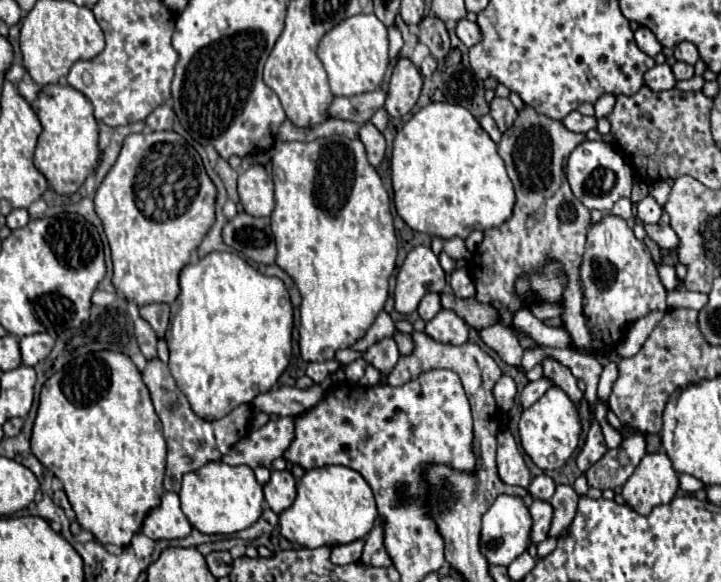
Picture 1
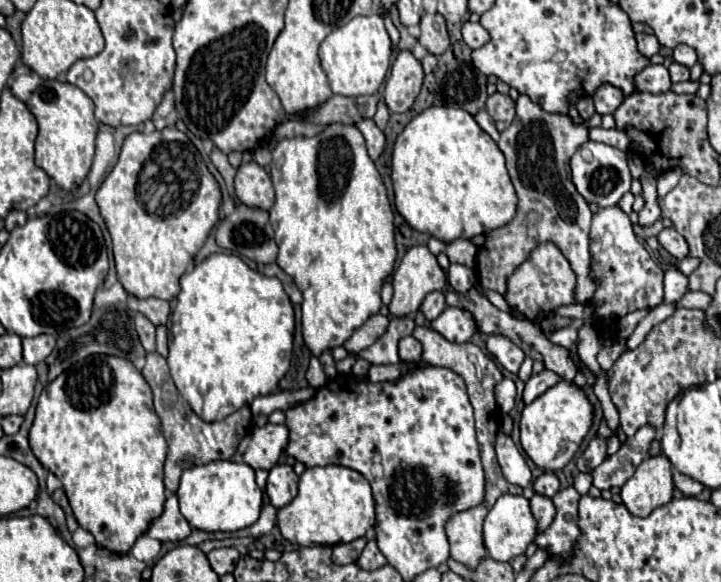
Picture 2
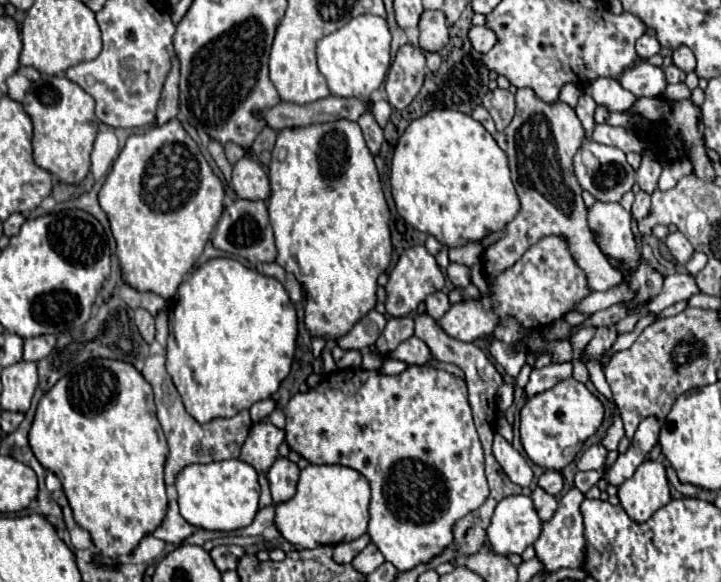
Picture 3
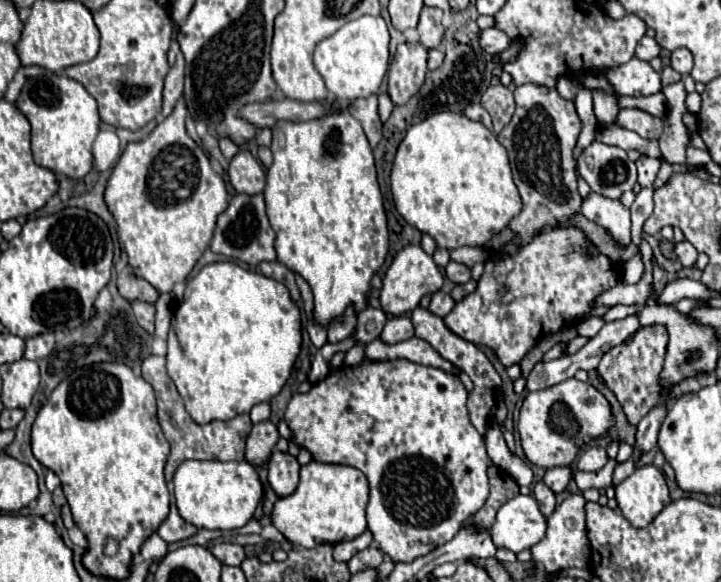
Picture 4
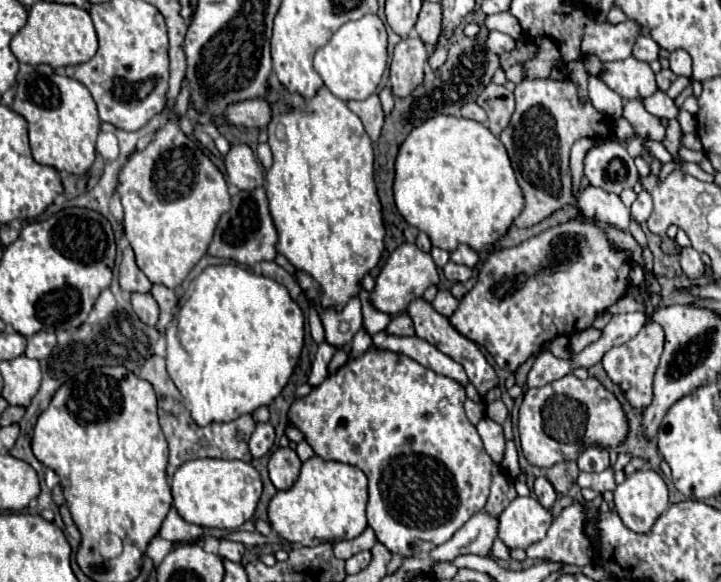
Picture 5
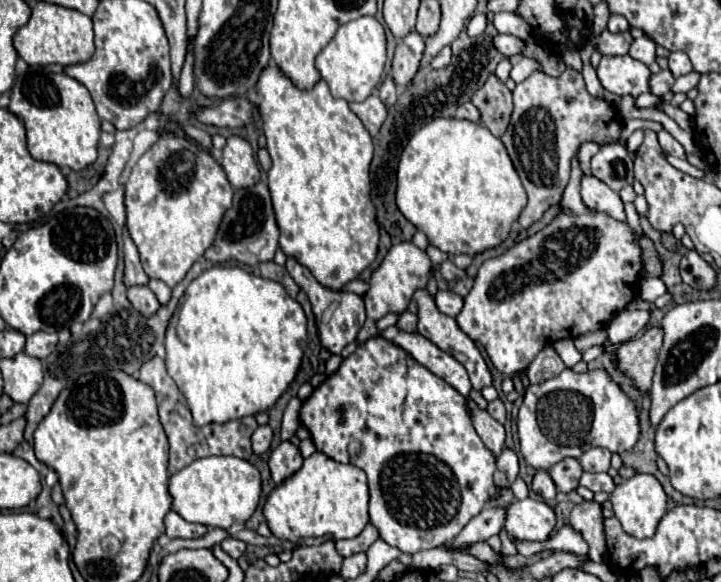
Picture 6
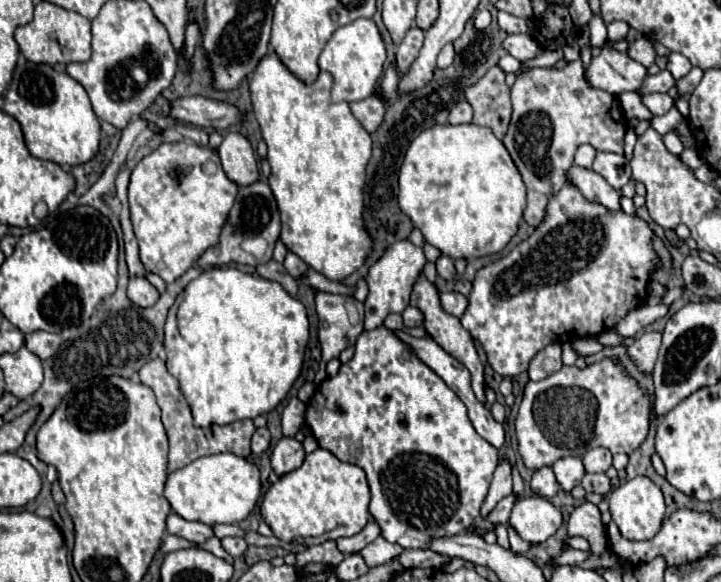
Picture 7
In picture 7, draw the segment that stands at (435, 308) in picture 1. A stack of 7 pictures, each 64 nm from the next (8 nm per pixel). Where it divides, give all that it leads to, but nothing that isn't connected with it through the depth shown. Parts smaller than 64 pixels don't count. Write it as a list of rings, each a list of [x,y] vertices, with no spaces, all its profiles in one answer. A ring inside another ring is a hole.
[[[440,292],[440,304],[442,304],[444,312],[460,318],[468,306],[468,298],[462,294],[456,294],[456,292]]]

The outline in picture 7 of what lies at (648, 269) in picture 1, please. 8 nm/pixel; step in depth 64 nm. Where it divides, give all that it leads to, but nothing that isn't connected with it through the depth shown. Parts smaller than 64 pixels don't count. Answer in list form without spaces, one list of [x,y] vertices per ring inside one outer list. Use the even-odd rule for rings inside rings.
[[[572,166],[568,170],[568,182],[578,186],[586,200],[598,202],[612,212],[620,210],[620,194],[600,174],[580,166]]]

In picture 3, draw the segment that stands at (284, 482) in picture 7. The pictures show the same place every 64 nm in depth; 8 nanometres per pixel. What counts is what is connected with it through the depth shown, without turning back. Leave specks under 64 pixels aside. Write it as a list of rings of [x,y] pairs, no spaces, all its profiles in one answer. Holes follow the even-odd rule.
[[[308,464],[300,472],[298,492],[288,502],[276,506],[276,528],[294,546],[316,548],[320,544],[350,542],[366,534],[370,520],[370,484],[346,466],[314,466]]]

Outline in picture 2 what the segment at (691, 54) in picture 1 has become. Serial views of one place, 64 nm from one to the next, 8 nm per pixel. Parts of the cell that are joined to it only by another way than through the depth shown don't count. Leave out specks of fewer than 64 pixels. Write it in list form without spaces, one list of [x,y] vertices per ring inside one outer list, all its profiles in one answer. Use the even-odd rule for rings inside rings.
[[[678,44],[678,46],[674,48],[674,60],[676,60],[678,64],[684,64],[684,66],[692,68],[692,66],[696,64],[696,60],[698,60],[698,54],[696,54],[694,48],[690,48],[690,46],[686,46],[686,44]]]

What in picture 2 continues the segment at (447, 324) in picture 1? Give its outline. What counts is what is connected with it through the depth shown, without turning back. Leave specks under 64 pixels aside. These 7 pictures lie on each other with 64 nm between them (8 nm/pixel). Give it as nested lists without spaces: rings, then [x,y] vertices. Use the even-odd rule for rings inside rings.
[[[450,306],[436,320],[430,322],[430,328],[442,334],[446,340],[458,344],[468,342],[476,332],[472,316],[468,316],[468,312],[464,312],[462,308],[450,308]]]

